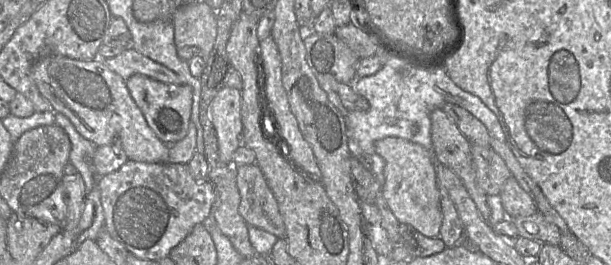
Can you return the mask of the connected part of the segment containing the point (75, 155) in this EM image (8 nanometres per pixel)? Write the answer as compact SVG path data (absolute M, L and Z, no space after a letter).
M55 113L55 124L67 133L71 142L69 162L79 171L85 184L86 195L97 185L98 176L93 169L93 156L97 146L84 138L62 113Z

